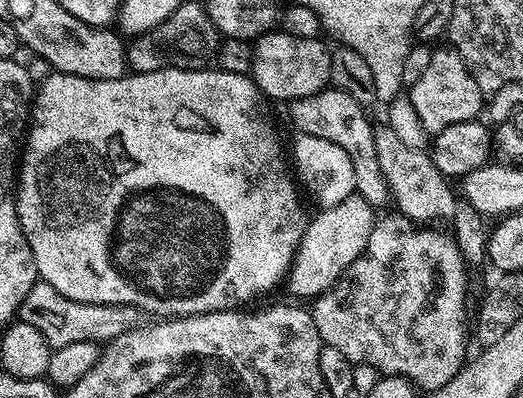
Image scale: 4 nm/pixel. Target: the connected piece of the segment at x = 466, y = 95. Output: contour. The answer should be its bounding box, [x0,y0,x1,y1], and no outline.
[410,47,486,135]

